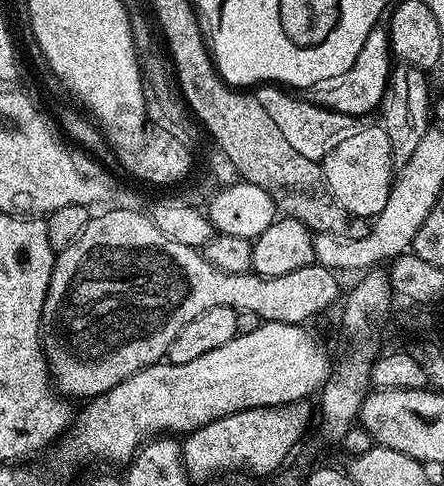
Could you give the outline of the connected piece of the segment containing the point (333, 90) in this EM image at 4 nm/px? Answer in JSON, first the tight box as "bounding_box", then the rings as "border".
{"bounding_box":[304,25,391,117],"border":[[[379,25],[368,33],[368,41],[364,41],[364,49],[360,49],[356,61],[352,61],[352,69],[340,73],[340,77],[332,77],[305,88],[304,98],[329,111],[366,117],[369,111],[377,112],[381,108],[382,99],[388,94],[391,70],[390,32],[385,26]]]}

